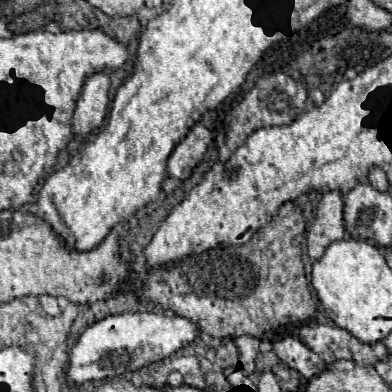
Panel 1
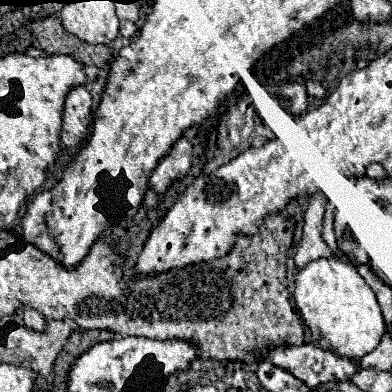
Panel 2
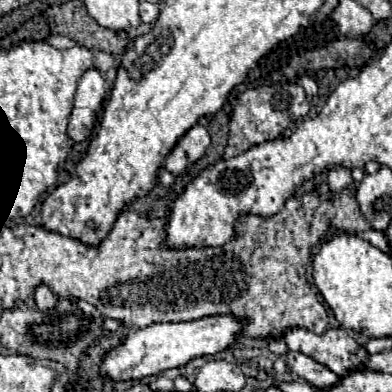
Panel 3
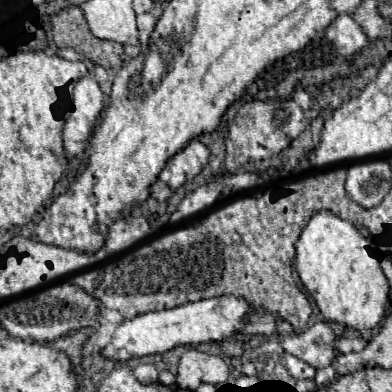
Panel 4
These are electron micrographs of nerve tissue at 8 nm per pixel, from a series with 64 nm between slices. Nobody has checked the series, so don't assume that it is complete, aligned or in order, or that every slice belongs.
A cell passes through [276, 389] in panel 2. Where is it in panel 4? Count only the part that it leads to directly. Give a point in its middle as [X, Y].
[299, 370]

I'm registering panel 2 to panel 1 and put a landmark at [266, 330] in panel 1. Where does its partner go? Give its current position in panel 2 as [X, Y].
[247, 353]

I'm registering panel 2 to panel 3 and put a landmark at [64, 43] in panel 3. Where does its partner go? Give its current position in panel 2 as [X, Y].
[47, 55]

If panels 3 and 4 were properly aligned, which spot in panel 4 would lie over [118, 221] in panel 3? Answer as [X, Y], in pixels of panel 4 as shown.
[114, 238]

